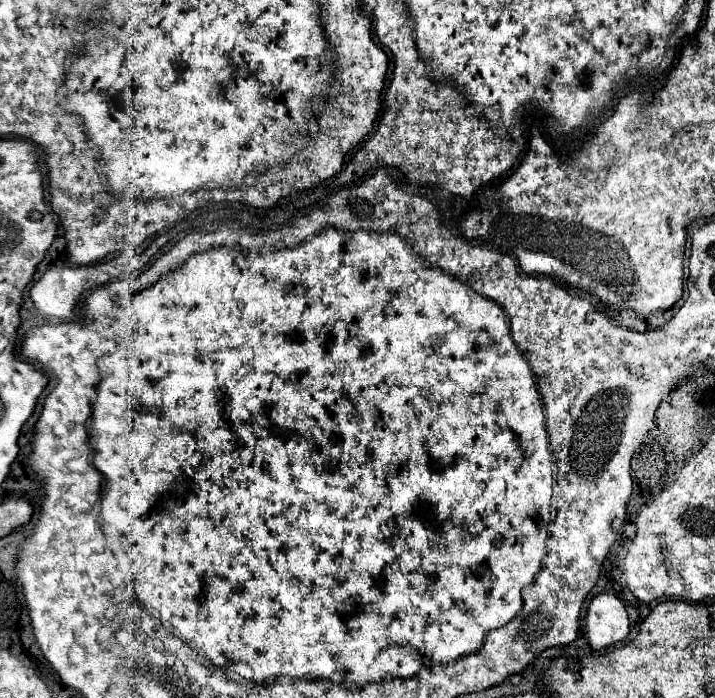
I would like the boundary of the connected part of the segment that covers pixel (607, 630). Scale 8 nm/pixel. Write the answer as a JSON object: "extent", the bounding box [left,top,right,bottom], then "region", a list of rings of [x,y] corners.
{"extent":[586,594,628,651],"region":[[[598,594],[592,598],[586,614],[586,636],[594,651],[622,642],[628,636],[628,614],[622,600],[614,594]]]}

